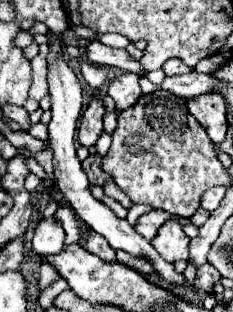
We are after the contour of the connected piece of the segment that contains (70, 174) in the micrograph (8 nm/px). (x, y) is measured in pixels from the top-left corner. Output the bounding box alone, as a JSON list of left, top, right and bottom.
[47,38,185,286]

